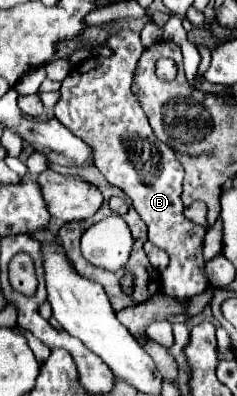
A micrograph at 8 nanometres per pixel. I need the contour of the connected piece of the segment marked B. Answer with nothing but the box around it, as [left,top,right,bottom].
[53,29,209,299]

